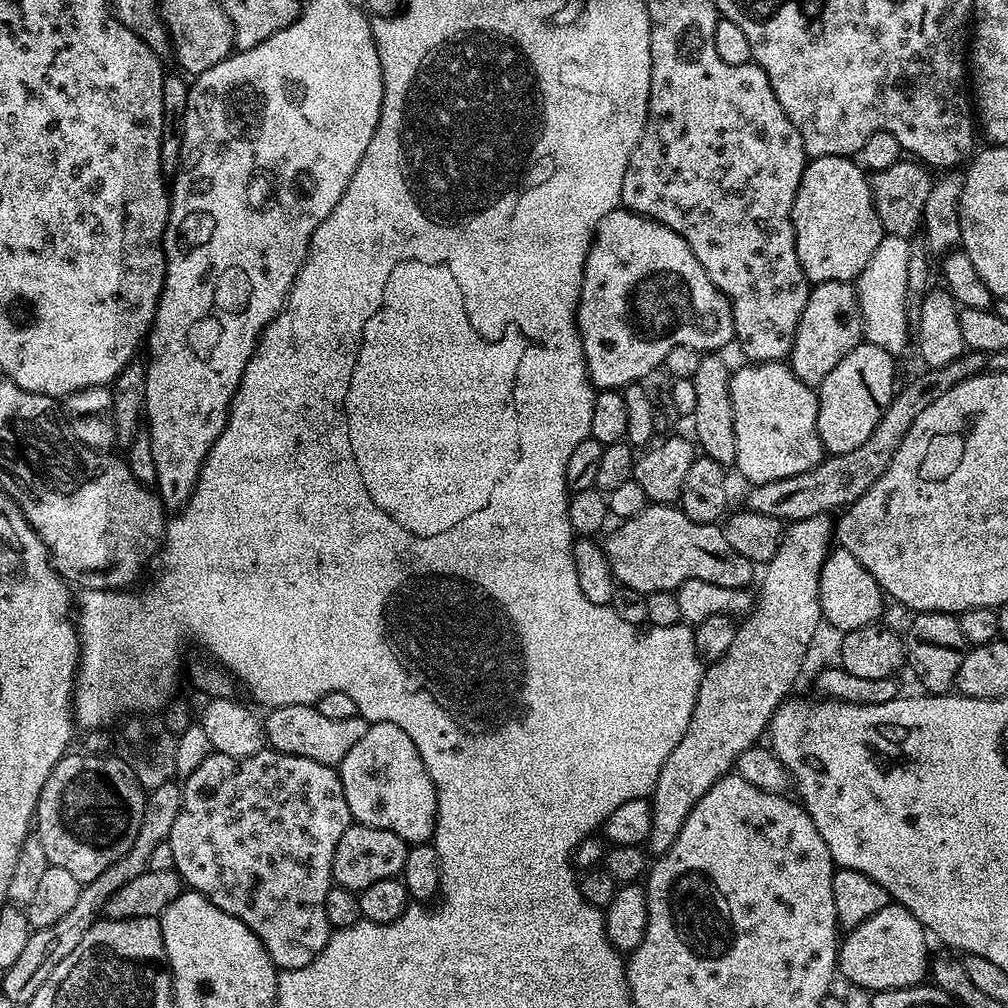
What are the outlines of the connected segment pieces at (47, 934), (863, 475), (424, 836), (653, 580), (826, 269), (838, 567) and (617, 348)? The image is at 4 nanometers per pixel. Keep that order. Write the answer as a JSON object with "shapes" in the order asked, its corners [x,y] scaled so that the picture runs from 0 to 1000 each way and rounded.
{"shapes":[[[[175,776],[157,780],[156,783],[146,787],[141,815],[137,819],[137,827],[129,843],[120,847],[109,859],[105,859],[105,863],[101,863],[97,871],[82,878],[77,887],[77,895],[73,895],[73,900],[65,907],[62,907],[58,915],[33,923],[30,927],[30,935],[26,935],[26,939],[21,948],[14,953],[14,958],[3,961],[4,988],[10,995],[20,996],[20,998],[28,997],[30,990],[38,986],[38,978],[42,978],[42,974],[46,974],[46,970],[54,966],[54,958],[58,958],[58,954],[62,954],[65,946],[72,944],[77,935],[85,931],[85,923],[89,923],[89,919],[93,919],[96,913],[100,912],[103,899],[109,893],[109,889],[116,886],[125,875],[132,874],[137,868],[147,863],[149,847],[153,847],[155,840],[167,836],[169,823],[173,823],[173,814],[177,813],[177,808],[181,804],[182,791],[183,783]]],[[[960,347],[941,362],[921,365],[911,370],[897,386],[894,384],[886,392],[879,411],[875,411],[871,423],[867,423],[867,431],[863,431],[863,435],[859,435],[859,438],[855,438],[851,446],[843,446],[834,452],[822,451],[814,456],[810,464],[805,464],[802,468],[791,472],[772,474],[772,478],[745,481],[741,485],[743,487],[741,507],[764,510],[764,514],[785,518],[840,505],[848,496],[855,494],[855,490],[859,490],[859,486],[863,486],[863,482],[867,482],[871,474],[875,474],[891,442],[895,442],[895,435],[899,435],[899,427],[907,423],[907,415],[911,415],[911,411],[915,411],[915,407],[923,403],[923,399],[927,399],[936,389],[942,387],[950,379],[963,373],[971,373],[978,365],[976,357],[978,357],[977,350]]],[[[387,716],[366,718],[363,729],[339,752],[335,765],[352,816],[387,823],[406,839],[426,836],[432,830],[433,781],[403,724]]],[[[644,499],[632,512],[612,521],[597,543],[610,574],[618,582],[642,589],[666,587],[682,575],[708,577],[708,581],[721,583],[745,580],[748,562],[720,538],[717,523],[690,520],[674,502]]],[[[812,155],[799,162],[796,181],[792,181],[792,192],[786,201],[786,219],[792,260],[807,283],[848,279],[859,268],[859,260],[863,260],[867,248],[871,248],[871,240],[879,232],[865,199],[862,176],[848,158],[840,155]]],[[[829,542],[824,545],[815,562],[815,569],[812,575],[812,593],[813,594],[813,610],[816,618],[825,623],[830,623],[830,628],[836,629],[843,625],[851,625],[855,621],[863,621],[874,614],[877,607],[879,592],[877,586],[873,584],[873,579],[843,550],[843,546]]],[[[618,204],[612,206],[610,210],[601,212],[601,216],[597,216],[597,220],[591,226],[590,234],[587,235],[587,243],[579,261],[575,302],[571,306],[571,322],[575,325],[583,373],[587,376],[587,384],[592,387],[618,387],[625,381],[642,378],[642,373],[650,365],[654,366],[658,362],[661,351],[665,351],[669,343],[688,343],[695,351],[706,351],[711,347],[718,347],[714,345],[720,344],[722,340],[727,340],[730,331],[726,301],[708,284],[708,280],[704,280],[700,268],[696,268],[692,256],[688,256],[681,239],[673,232],[669,232],[669,228],[665,228],[660,222],[644,218],[642,214],[635,214],[631,210],[625,210]]]]}

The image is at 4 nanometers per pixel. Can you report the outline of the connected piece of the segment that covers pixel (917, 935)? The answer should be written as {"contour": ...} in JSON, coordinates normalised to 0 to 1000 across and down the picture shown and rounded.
{"contour":[[[882,895],[878,901],[871,903],[863,911],[859,911],[853,918],[844,922],[841,929],[831,937],[831,964],[834,969],[841,971],[842,977],[859,980],[862,985],[882,984],[888,980],[907,980],[918,975],[923,964],[923,943],[919,922],[911,915],[907,907],[893,897]]]}

